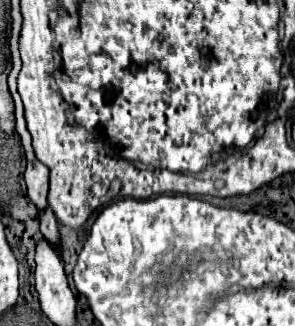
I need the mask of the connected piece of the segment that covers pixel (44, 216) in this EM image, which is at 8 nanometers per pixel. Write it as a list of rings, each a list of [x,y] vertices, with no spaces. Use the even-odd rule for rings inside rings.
[[[45,208],[45,210],[39,210],[39,222],[41,222],[41,234],[53,242],[53,244],[59,244],[59,232],[57,232],[57,218],[55,214],[51,212],[51,208]]]

